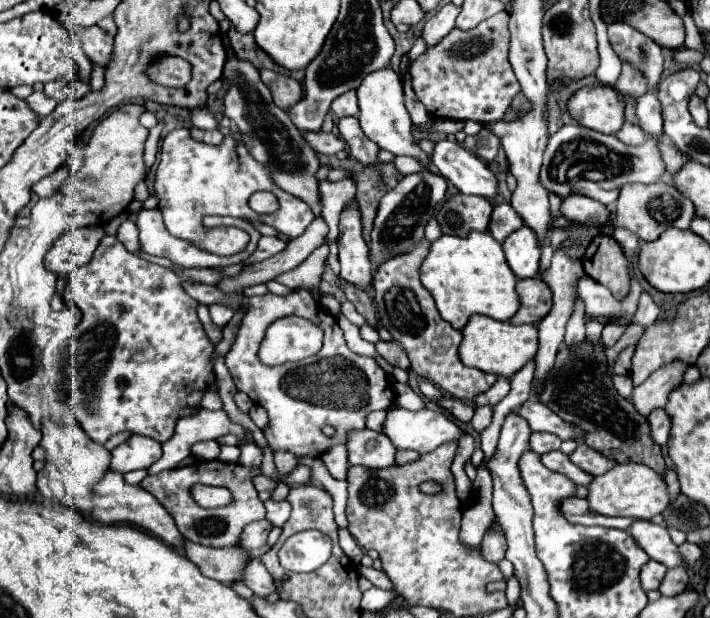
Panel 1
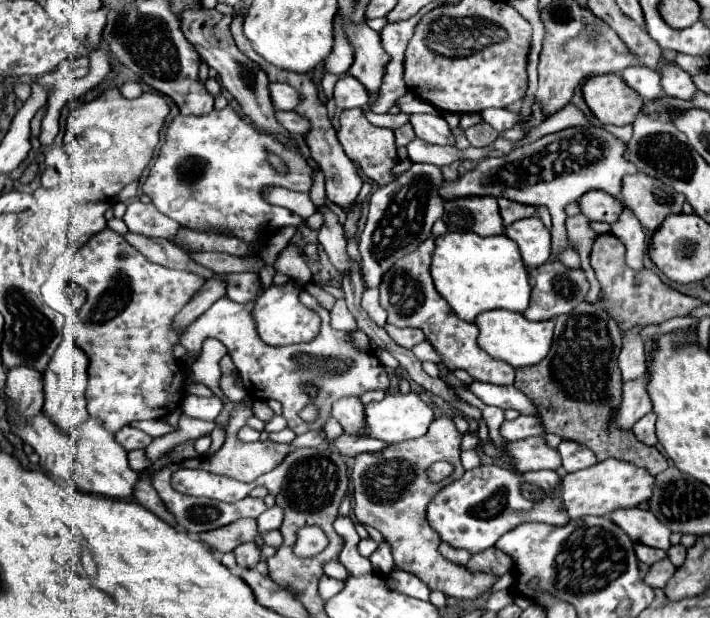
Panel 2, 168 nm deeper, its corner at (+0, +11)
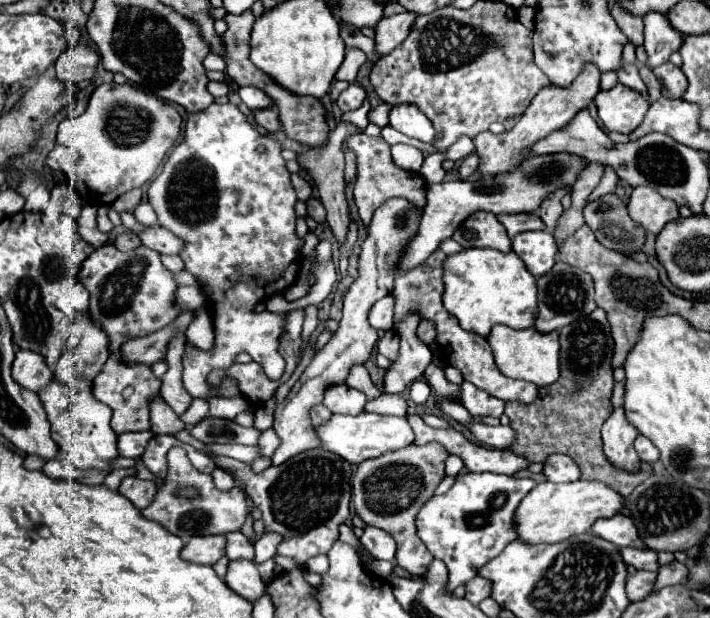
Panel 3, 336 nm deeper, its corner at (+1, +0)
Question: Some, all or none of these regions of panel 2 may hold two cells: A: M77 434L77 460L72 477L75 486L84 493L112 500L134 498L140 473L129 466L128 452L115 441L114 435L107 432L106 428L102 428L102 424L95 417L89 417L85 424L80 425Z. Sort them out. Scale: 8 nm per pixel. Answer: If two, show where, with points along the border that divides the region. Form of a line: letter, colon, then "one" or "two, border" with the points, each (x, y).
A: one

